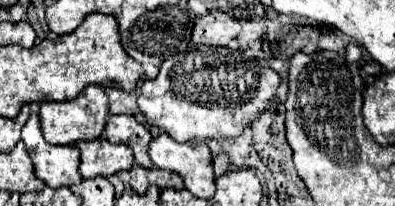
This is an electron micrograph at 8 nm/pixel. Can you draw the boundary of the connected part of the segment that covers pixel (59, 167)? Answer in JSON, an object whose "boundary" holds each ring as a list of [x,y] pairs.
{"boundary":[[[35,113],[27,119],[21,131],[21,139],[25,141],[27,153],[33,159],[37,177],[41,177],[45,185],[59,189],[59,187],[71,187],[75,183],[81,183],[77,147],[75,145],[69,145],[69,147],[49,145],[41,135],[39,117]]]}

